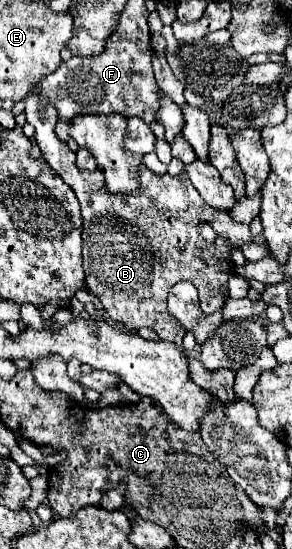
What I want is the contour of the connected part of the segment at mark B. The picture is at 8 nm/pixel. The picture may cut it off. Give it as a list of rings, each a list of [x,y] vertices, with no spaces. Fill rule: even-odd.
[[[30,94],[24,100],[24,114],[36,128],[36,144],[42,150],[44,160],[74,188],[76,198],[80,200],[84,218],[82,262],[86,286],[100,298],[104,310],[114,322],[134,332],[140,328],[152,328],[162,340],[170,340],[182,348],[182,336],[186,330],[166,310],[170,288],[180,280],[190,280],[198,288],[202,312],[212,314],[220,310],[228,298],[228,278],[234,274],[234,262],[230,258],[226,238],[230,238],[234,246],[244,242],[266,246],[266,238],[262,234],[254,236],[248,224],[234,222],[228,212],[202,202],[202,196],[194,190],[186,174],[158,176],[142,164],[138,168],[138,202],[132,198],[134,194],[110,196],[102,172],[80,172],[76,166],[76,154],[54,134],[58,112],[44,106],[38,96]],[[202,222],[214,228],[214,242],[206,242],[198,232]]]

